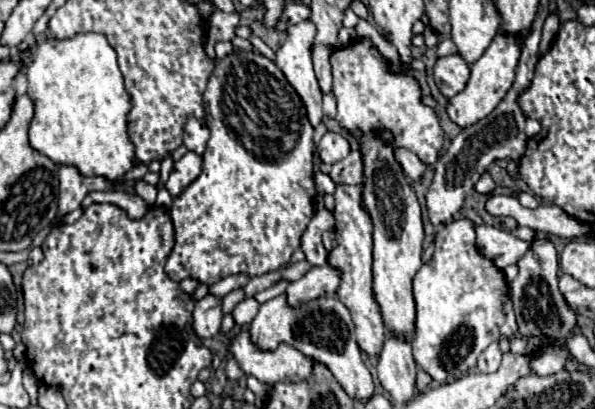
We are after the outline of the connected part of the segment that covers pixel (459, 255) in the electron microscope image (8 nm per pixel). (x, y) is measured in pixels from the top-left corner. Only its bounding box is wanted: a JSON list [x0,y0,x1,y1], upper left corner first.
[413,220,507,382]

